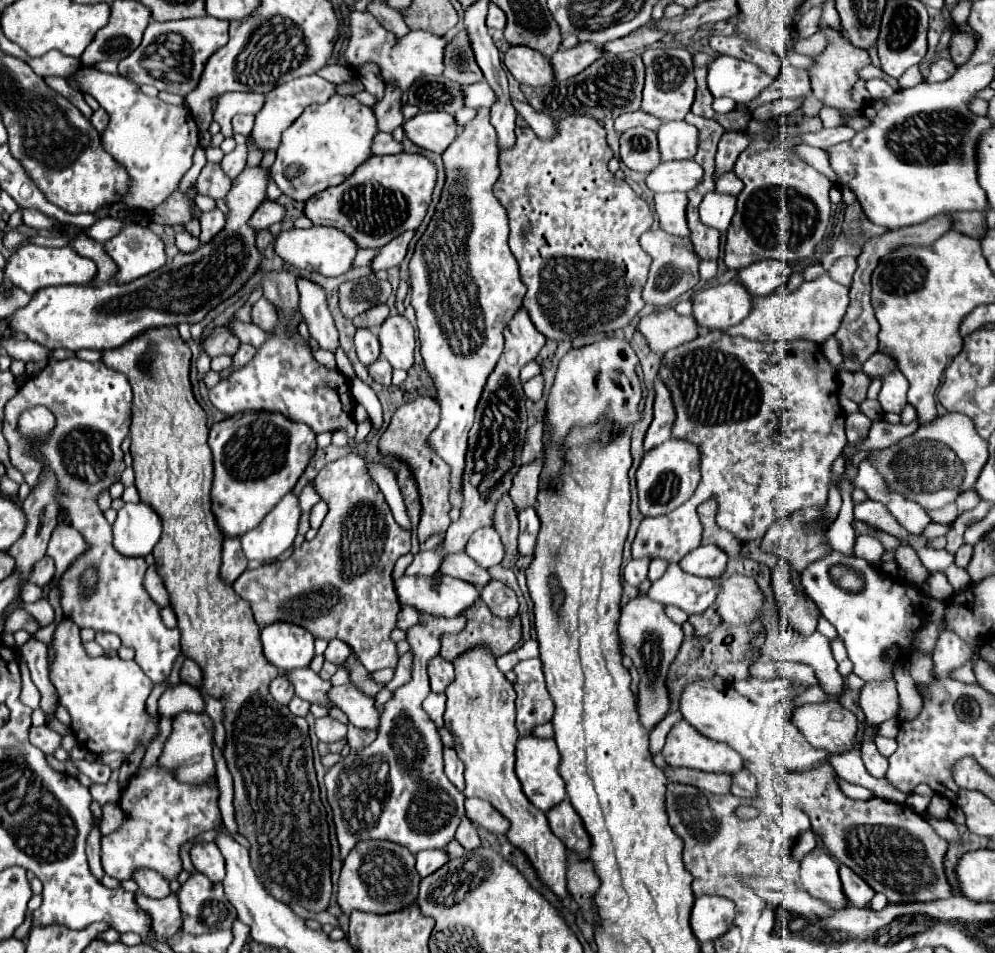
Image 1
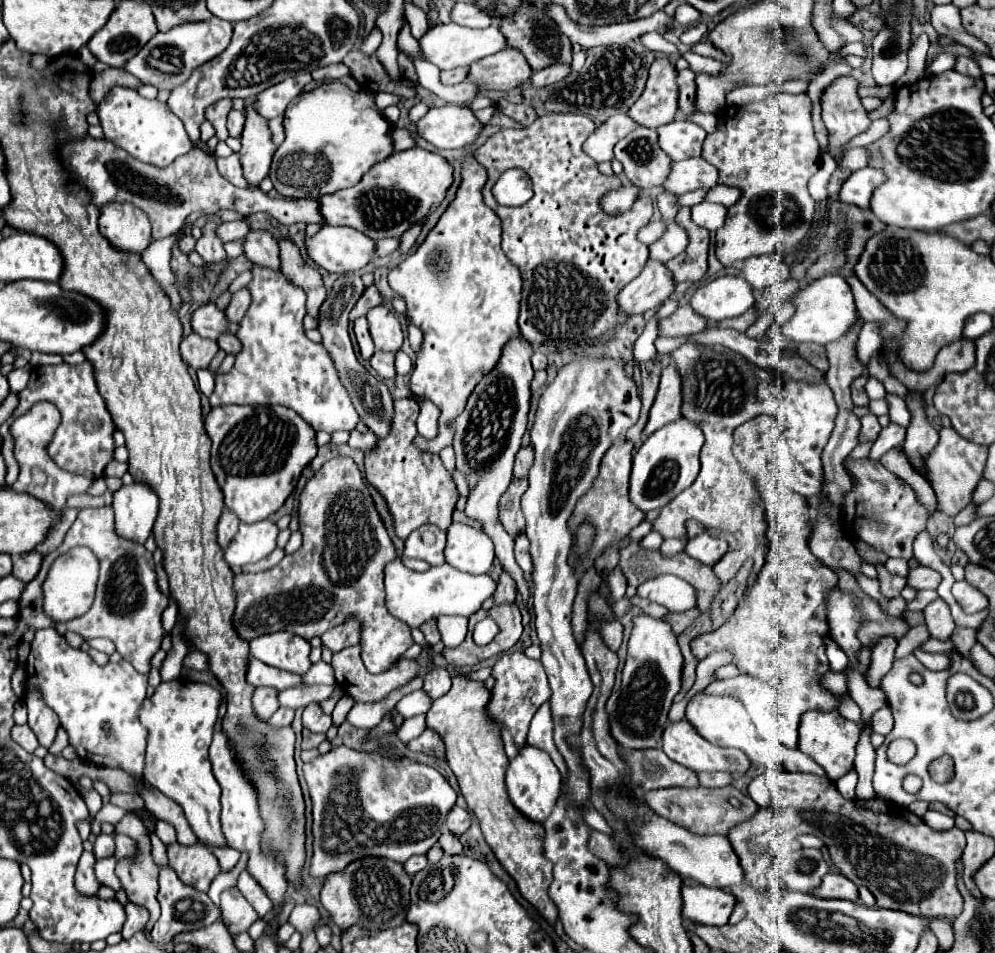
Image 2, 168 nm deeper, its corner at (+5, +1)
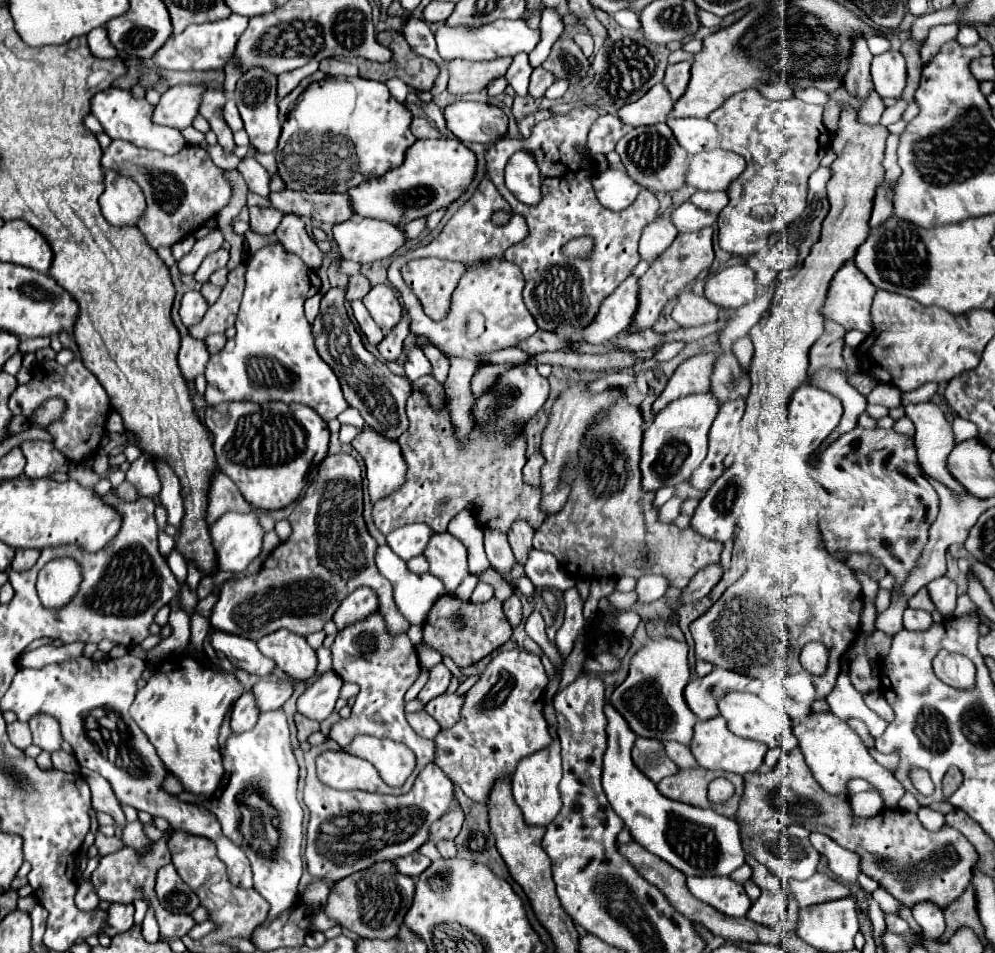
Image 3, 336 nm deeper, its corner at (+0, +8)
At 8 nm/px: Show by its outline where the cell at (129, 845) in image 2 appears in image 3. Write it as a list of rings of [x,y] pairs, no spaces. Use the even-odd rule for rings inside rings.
[[[82,769],[82,773],[84,773],[86,783],[90,785],[90,791],[92,791],[92,807],[98,809],[98,811],[104,811],[108,815],[112,815],[116,827],[124,829],[126,827],[126,817],[124,817],[124,813],[120,809],[120,803],[118,803],[116,795],[114,795],[110,783],[102,775],[98,775],[94,771]]]

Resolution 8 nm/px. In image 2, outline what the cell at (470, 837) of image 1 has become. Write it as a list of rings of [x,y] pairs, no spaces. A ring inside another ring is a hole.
[[[445,830],[445,832],[441,834],[441,838],[439,838],[439,846],[443,848],[445,854],[451,854],[451,856],[463,852],[463,846],[461,846],[459,838],[457,838],[455,834],[451,834],[449,830]]]

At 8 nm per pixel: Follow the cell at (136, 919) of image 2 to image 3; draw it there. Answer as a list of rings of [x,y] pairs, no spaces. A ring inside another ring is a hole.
[[[114,903],[110,907],[110,923],[106,923],[106,931],[108,935],[116,935],[116,933],[124,933],[134,925],[134,905],[122,905],[122,903]]]

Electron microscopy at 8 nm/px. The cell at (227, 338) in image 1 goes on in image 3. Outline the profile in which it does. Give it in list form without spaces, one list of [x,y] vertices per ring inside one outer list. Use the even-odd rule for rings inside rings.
[[[190,335],[182,337],[182,347],[178,351],[178,363],[180,363],[182,375],[188,381],[206,371],[208,359],[210,359],[210,353],[202,339],[192,339]]]

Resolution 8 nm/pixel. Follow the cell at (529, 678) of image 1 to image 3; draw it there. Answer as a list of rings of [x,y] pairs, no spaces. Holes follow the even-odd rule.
[[[518,649],[502,651],[466,693],[460,721],[434,737],[434,763],[474,801],[486,805],[494,779],[512,775],[522,757],[550,743],[548,723],[542,713],[542,691],[546,683],[548,675],[538,655]]]

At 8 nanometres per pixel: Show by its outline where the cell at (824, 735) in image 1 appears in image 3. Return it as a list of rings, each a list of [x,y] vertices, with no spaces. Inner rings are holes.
[[[830,711],[828,713],[810,713],[806,719],[802,719],[802,723],[798,723],[794,727],[794,735],[800,741],[800,749],[806,757],[806,765],[810,767],[814,779],[822,785],[824,791],[828,791],[832,795],[850,795],[846,789],[848,779],[862,777],[862,779],[868,779],[878,789],[886,807],[896,807],[898,801],[902,799],[904,787],[892,777],[892,773],[888,769],[884,769],[870,757],[860,735],[856,731],[852,731],[848,727],[848,723],[842,721],[840,717],[836,717],[834,713],[830,713]]]

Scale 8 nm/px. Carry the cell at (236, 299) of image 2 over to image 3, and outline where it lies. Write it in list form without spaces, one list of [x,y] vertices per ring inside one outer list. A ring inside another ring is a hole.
[[[244,263],[234,271],[230,271],[228,283],[224,285],[220,299],[214,305],[210,305],[206,317],[198,327],[190,327],[192,337],[204,339],[212,333],[224,333],[228,327],[234,327],[240,299],[244,293],[244,271],[246,271]]]

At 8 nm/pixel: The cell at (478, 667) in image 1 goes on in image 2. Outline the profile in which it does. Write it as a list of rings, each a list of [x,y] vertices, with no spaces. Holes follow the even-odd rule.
[[[453,676],[451,690],[437,698],[427,712],[427,728],[433,728],[443,736],[447,746],[447,764],[457,776],[461,794],[469,810],[477,816],[483,836],[499,858],[507,874],[517,882],[521,896],[533,904],[533,908],[553,926],[557,920],[557,906],[549,898],[547,890],[551,884],[551,862],[543,858],[545,830],[513,810],[505,792],[505,770],[509,760],[505,758],[499,730],[491,718],[485,716],[485,706],[491,694],[483,682],[471,682],[463,676]]]

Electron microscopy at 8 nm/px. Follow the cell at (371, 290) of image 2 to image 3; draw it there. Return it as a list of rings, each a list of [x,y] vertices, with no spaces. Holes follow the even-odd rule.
[[[352,275],[348,281],[348,301],[356,301],[356,299],[364,299],[372,289],[372,283],[364,277],[364,275]]]

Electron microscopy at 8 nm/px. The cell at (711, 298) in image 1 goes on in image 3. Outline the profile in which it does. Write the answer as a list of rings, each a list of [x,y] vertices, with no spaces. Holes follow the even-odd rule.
[[[748,265],[726,267],[706,281],[706,299],[724,309],[738,309],[758,295],[754,271]]]

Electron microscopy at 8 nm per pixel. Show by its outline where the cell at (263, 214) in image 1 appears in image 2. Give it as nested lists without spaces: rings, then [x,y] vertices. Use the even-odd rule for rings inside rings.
[[[241,220],[241,222],[223,222],[221,226],[217,226],[217,236],[221,238],[221,242],[231,242],[231,240],[239,240],[249,232],[249,222]]]

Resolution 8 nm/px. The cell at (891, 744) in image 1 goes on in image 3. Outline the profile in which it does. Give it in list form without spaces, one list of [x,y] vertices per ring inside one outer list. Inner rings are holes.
[[[842,657],[840,659],[840,673],[838,673],[838,679],[836,679],[836,687],[832,689],[832,695],[826,697],[826,701],[830,705],[830,711],[834,715],[838,715],[840,719],[844,719],[844,721],[848,717],[862,719],[864,723],[868,723],[868,729],[870,729],[872,737],[876,739],[876,737],[880,737],[886,731],[888,723],[882,721],[874,711],[870,711],[866,707],[866,703],[862,701],[862,695],[852,687],[846,671],[848,671],[848,663]]]

